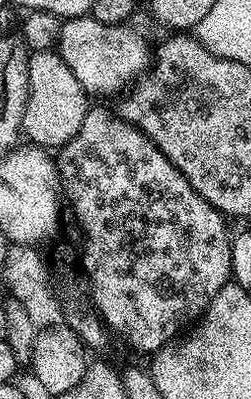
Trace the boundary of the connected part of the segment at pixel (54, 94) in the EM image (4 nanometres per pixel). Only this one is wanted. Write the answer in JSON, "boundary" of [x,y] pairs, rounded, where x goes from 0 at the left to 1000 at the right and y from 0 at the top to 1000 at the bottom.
{"boundary":[[[139,123],[112,143],[112,258],[96,268],[88,333],[124,366],[163,368],[187,378],[227,378],[279,356],[319,328],[335,308],[335,288],[367,271],[363,246],[319,218],[303,188],[287,188],[271,158],[215,123]]]}

